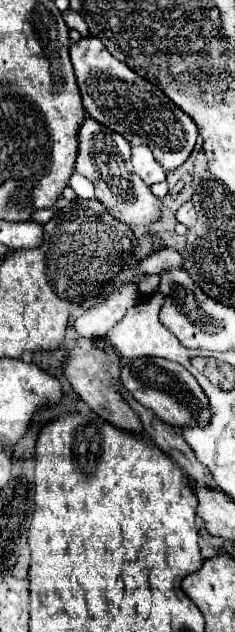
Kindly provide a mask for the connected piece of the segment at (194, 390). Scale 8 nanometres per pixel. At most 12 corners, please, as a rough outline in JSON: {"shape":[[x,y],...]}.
{"shape":[[180,363],[122,367],[138,403],[170,427],[206,427],[206,393]]}

